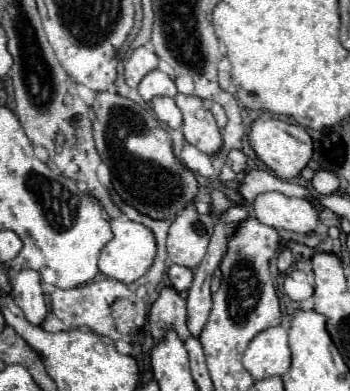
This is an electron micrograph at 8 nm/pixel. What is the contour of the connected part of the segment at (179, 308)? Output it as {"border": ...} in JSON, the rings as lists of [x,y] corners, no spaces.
{"border":[[[165,286],[159,292],[157,300],[151,304],[151,310],[147,314],[147,322],[149,322],[151,334],[155,340],[159,340],[167,330],[175,330],[181,340],[191,336],[187,330],[185,300],[173,286]]]}

